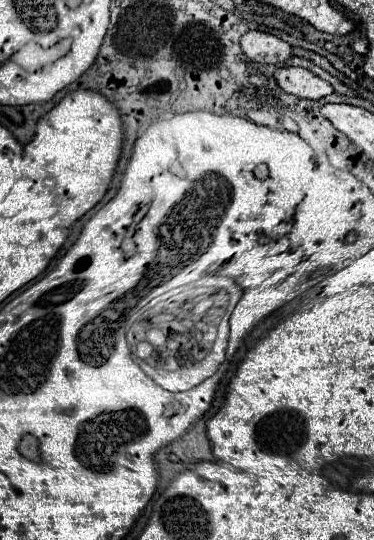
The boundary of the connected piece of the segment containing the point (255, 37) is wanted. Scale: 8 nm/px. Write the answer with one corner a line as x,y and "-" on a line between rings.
248,31
240,37
240,47
250,61
256,63
284,63
292,53
290,45
270,33

